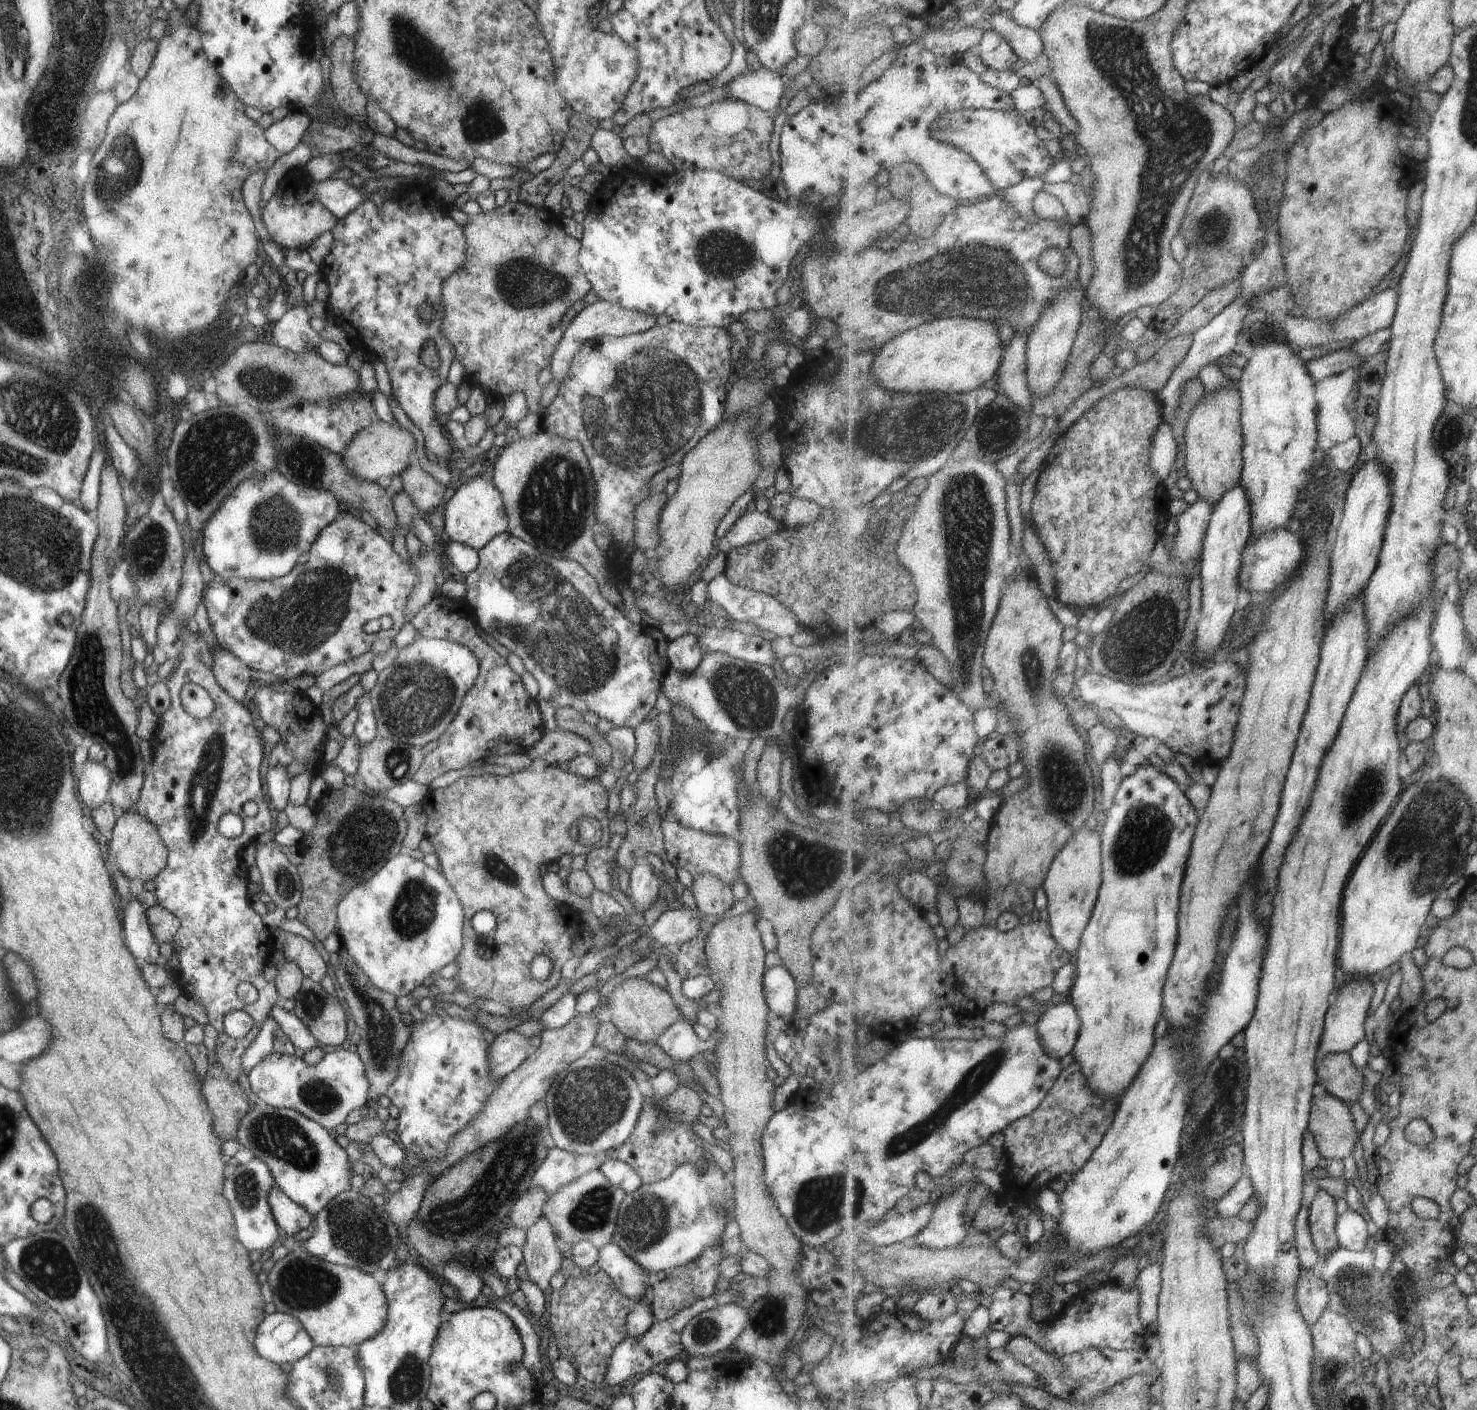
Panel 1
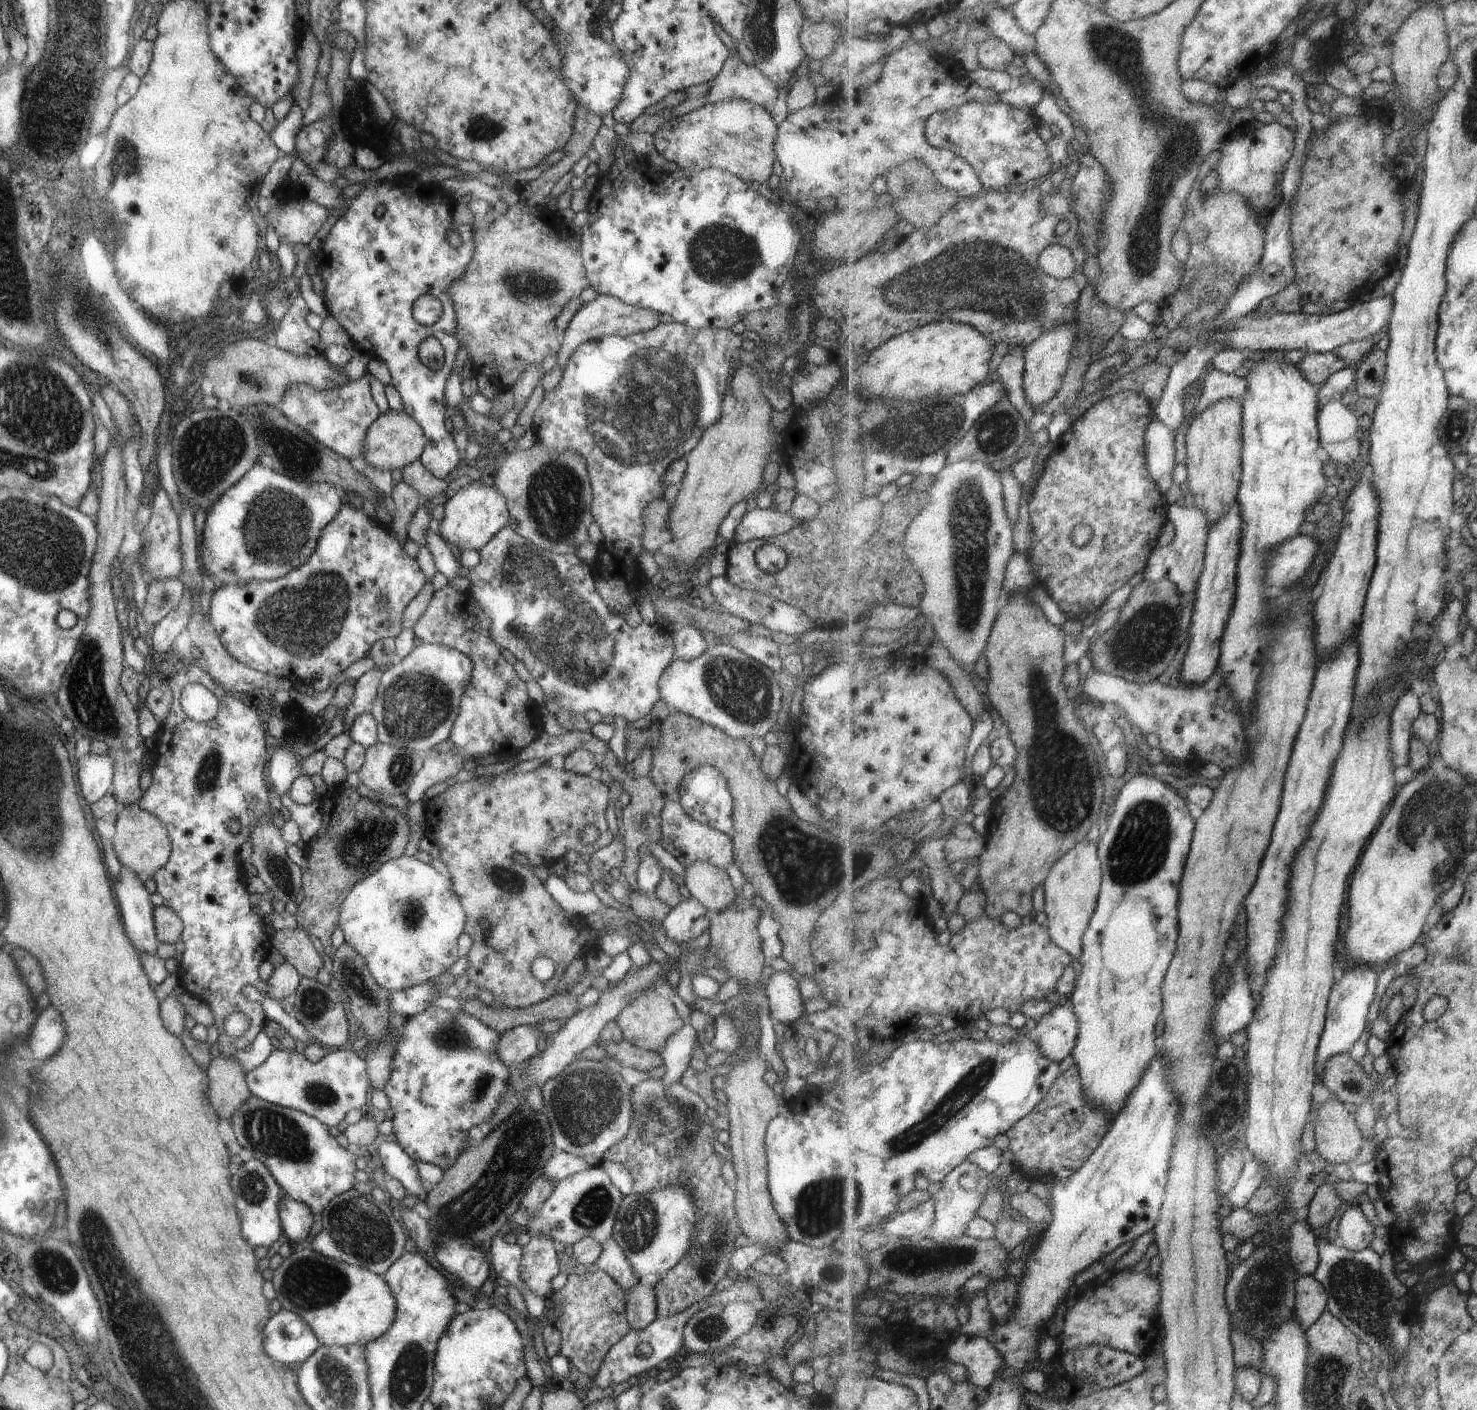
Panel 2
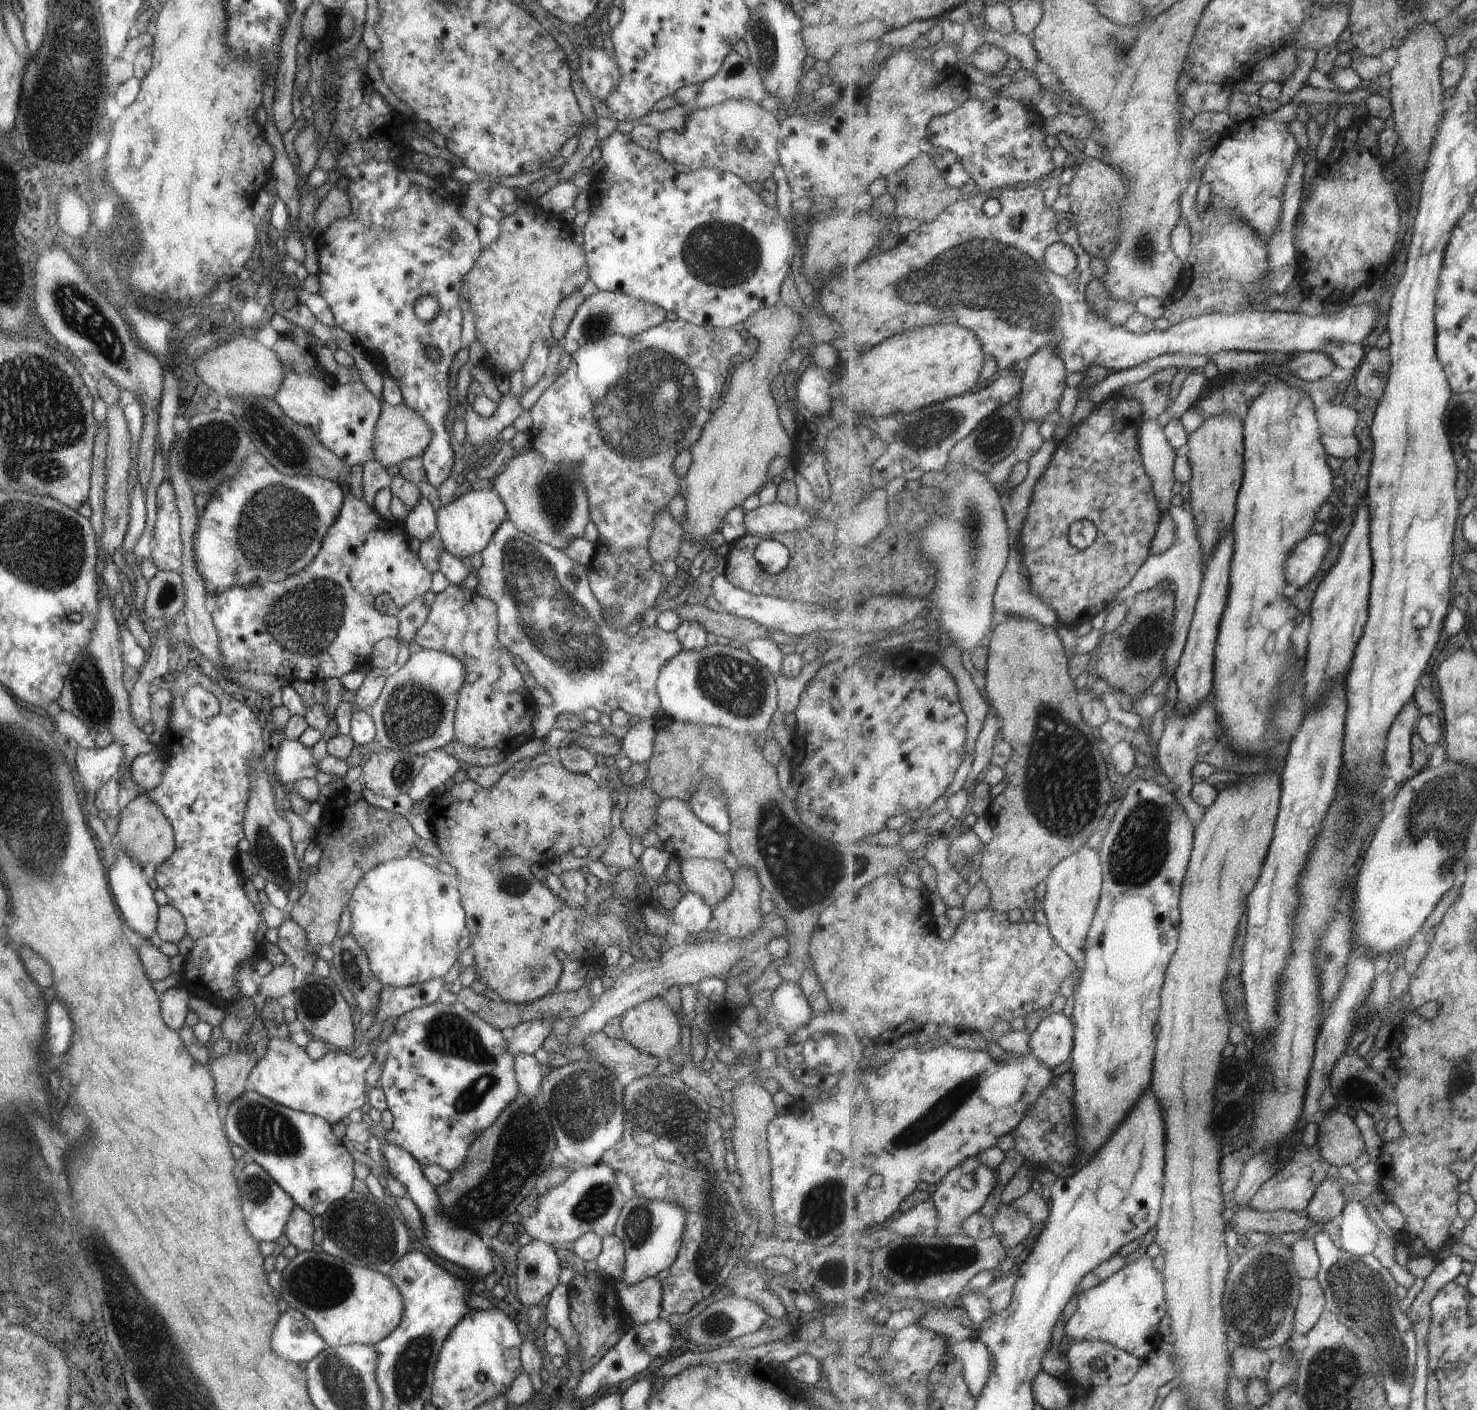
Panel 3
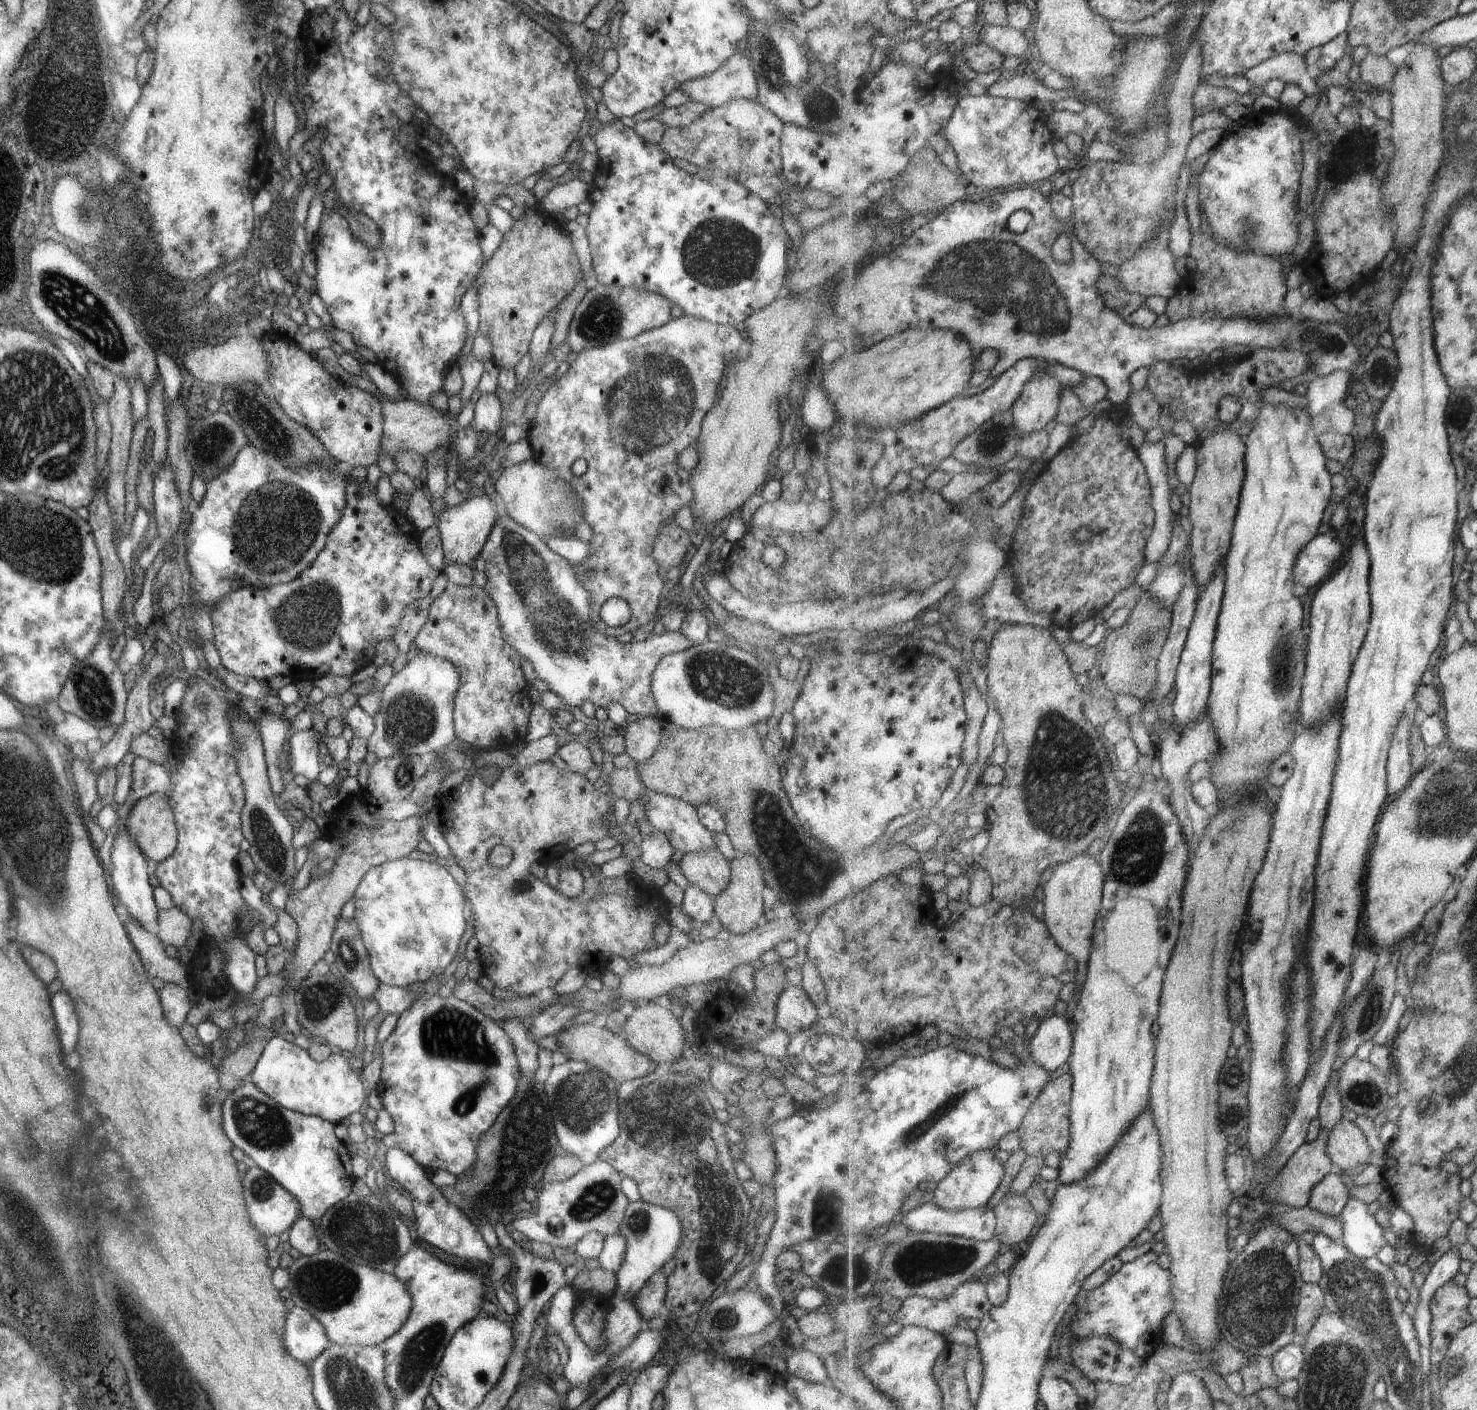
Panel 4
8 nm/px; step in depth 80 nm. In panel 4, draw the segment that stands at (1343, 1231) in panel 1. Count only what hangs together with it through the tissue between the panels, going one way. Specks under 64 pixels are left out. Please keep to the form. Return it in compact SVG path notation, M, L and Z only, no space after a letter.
M1350 1197L1342 1212L1342 1219L1344 1245L1357 1256L1364 1259L1376 1257L1387 1244L1381 1224L1375 1220L1369 1212L1368 1204L1362 1200Z

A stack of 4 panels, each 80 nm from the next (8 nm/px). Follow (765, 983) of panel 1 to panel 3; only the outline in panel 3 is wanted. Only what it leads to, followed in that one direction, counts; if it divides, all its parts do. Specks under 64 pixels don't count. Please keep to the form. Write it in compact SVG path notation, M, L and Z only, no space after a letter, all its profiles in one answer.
M781 980L771 992L770 1002L777 1018L778 1027L785 1033L795 1032L807 1024L813 1013L800 986L796 982Z

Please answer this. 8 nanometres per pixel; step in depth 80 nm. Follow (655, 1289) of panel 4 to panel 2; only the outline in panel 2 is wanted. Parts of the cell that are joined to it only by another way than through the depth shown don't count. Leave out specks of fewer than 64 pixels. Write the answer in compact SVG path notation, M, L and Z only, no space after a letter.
M637 1283L625 1290L625 1315L631 1330L641 1330L655 1318L655 1294L653 1287Z

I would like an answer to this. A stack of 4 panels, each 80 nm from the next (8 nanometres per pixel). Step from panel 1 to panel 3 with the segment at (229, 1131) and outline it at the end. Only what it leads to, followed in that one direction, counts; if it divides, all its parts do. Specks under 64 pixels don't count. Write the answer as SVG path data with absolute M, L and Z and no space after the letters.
M238 1051L215 1056L208 1064L214 1080L214 1097L221 1112L236 1096L248 1089L246 1078L257 1060L253 1052Z

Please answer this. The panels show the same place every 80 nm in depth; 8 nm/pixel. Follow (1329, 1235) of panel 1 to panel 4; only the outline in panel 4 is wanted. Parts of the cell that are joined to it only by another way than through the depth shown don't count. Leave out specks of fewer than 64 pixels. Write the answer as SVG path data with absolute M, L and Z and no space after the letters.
M1328 1174L1313 1189L1308 1206L1329 1216L1341 1215L1351 1197L1349 1186L1343 1175Z

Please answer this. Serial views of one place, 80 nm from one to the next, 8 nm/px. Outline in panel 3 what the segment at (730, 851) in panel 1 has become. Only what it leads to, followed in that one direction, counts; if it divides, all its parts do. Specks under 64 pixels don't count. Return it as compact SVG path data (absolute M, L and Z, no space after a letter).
M661 799L655 810L655 833L659 838L661 850L670 857L678 858L678 862L683 862L687 858L705 858L705 860L723 861L729 846L727 846L727 834L715 832L713 828L706 826L697 819L687 806L685 801L680 799Z

